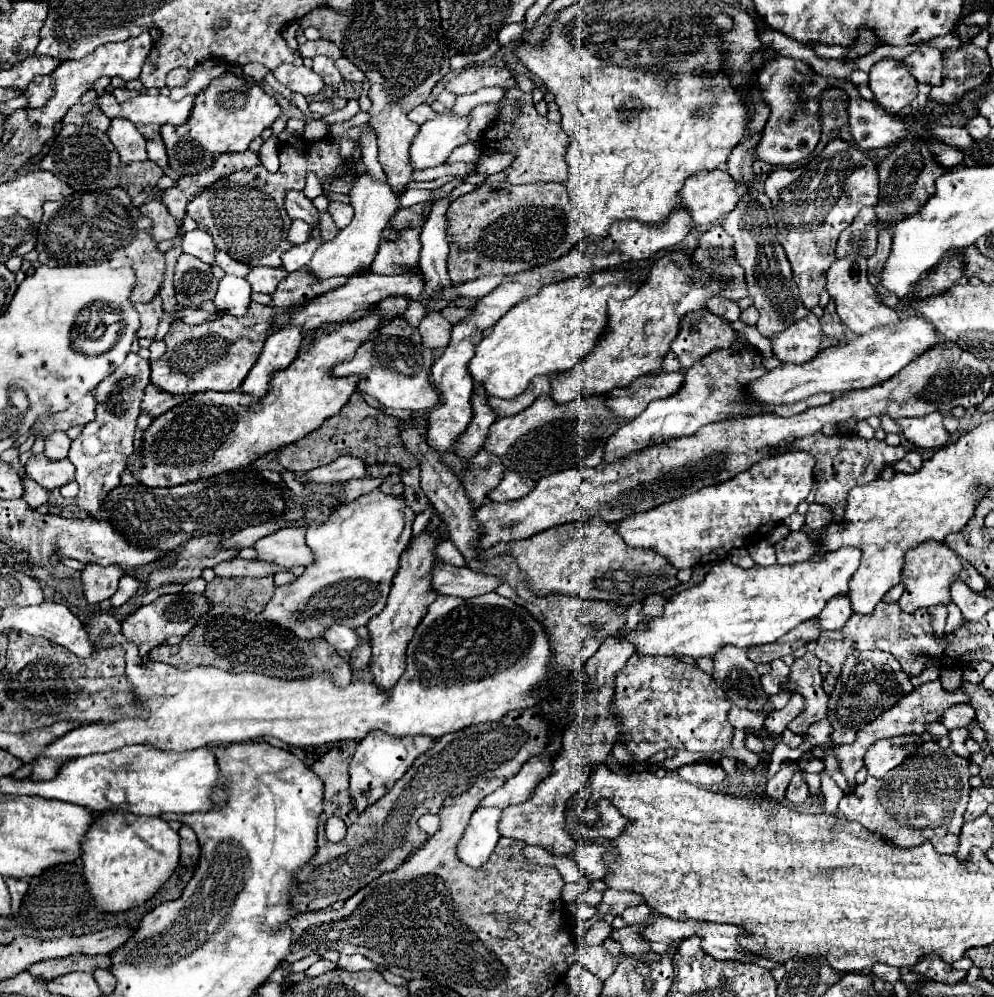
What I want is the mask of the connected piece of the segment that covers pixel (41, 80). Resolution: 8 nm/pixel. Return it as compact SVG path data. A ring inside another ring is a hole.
M37 76L29 88L25 90L25 96L29 98L29 108L45 106L47 100L53 96L53 78L51 76Z

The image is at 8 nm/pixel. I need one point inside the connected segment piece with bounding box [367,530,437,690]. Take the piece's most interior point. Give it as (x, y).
(411, 593)

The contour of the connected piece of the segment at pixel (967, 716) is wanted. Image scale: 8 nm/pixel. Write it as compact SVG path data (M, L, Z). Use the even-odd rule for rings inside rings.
M955 704L953 708L949 708L943 716L943 726L947 730L955 730L955 728L963 728L967 726L971 720L975 718L975 710L971 708L971 704Z

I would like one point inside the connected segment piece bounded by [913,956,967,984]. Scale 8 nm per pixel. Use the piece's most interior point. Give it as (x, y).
(931, 966)

